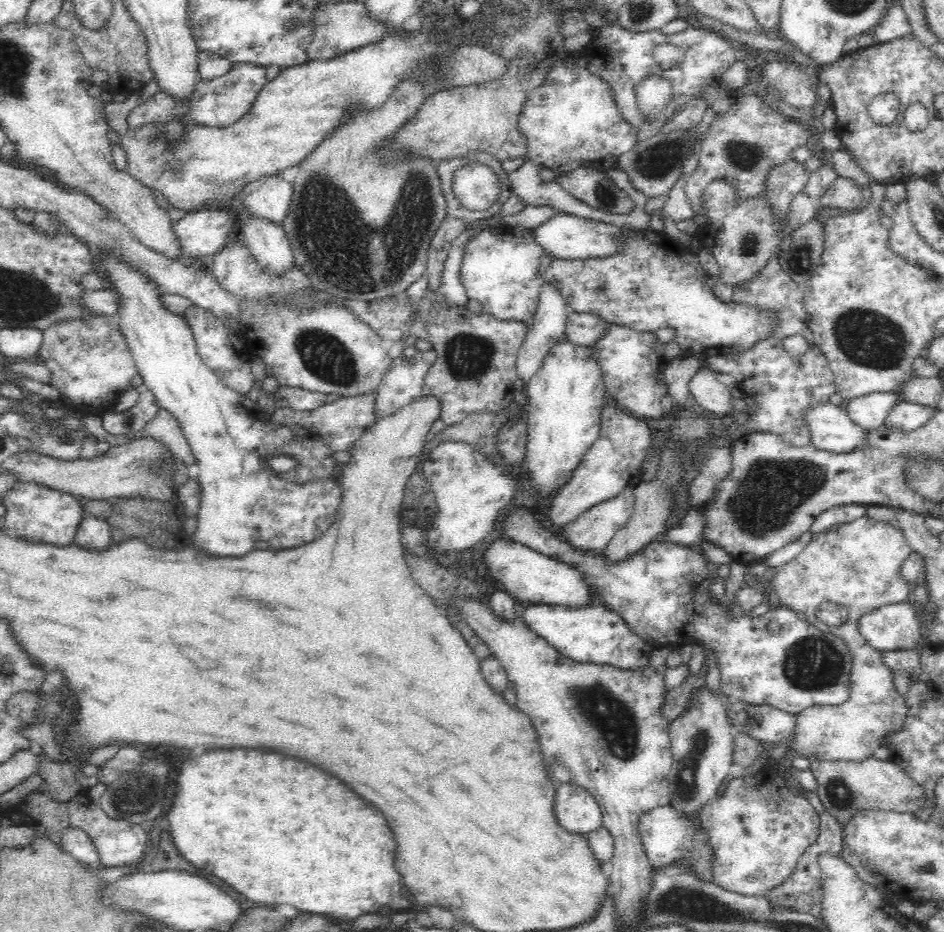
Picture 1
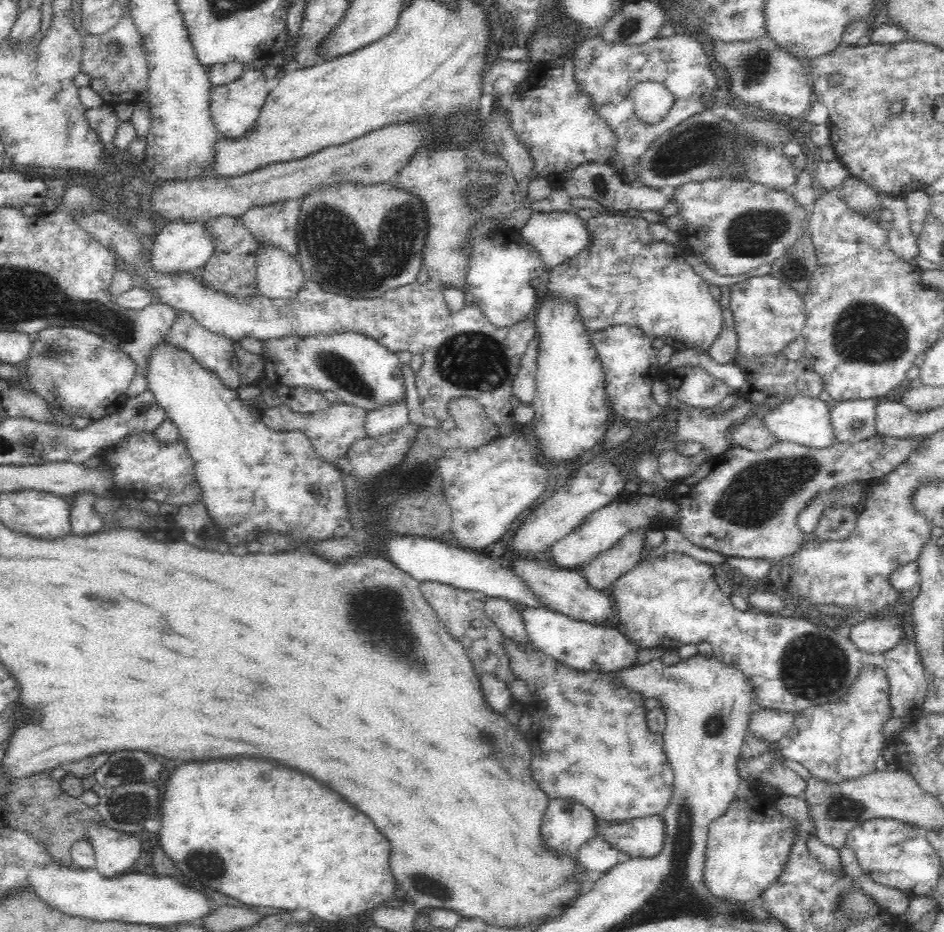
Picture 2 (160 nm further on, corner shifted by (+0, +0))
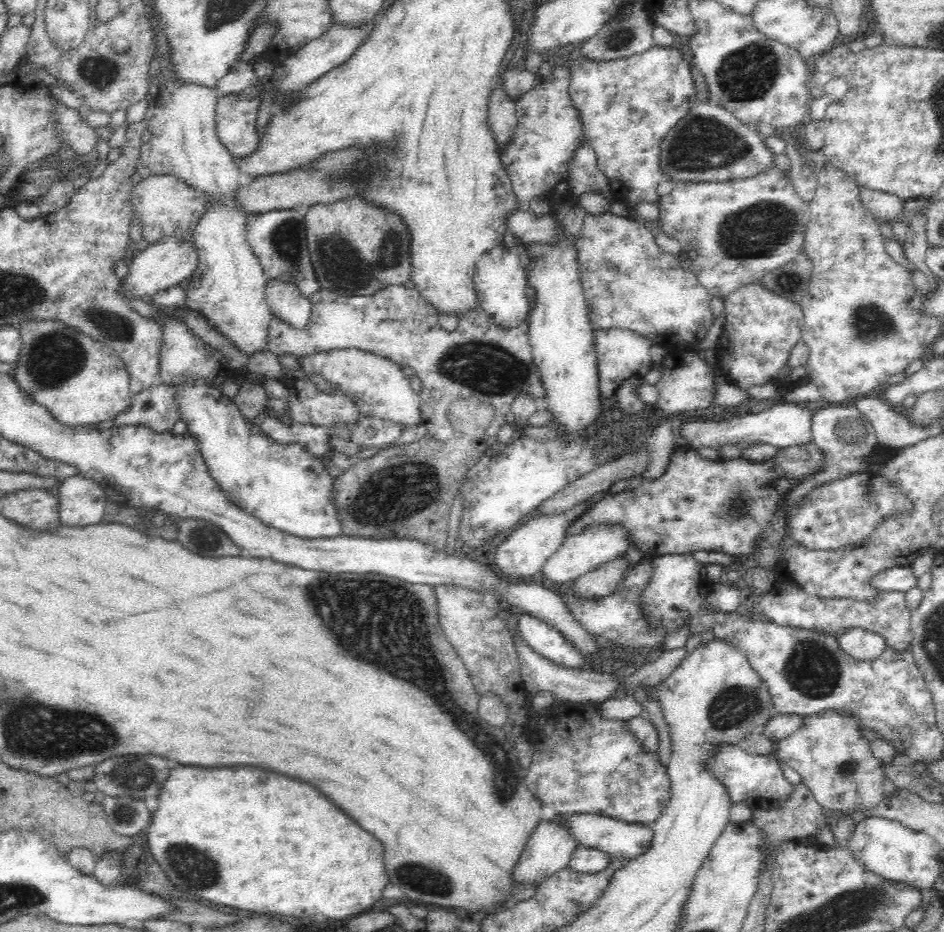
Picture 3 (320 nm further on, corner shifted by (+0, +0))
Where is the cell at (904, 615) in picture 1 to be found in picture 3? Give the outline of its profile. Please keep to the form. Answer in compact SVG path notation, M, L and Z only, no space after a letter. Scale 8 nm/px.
M850 628L840 636L838 643L842 650L860 660L870 660L886 650L886 640L866 628Z

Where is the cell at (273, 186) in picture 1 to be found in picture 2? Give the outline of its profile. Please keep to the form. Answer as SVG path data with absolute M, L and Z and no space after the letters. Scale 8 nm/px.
M282 199L254 205L240 218L243 226L256 237L257 243L270 241L292 255L297 254L295 239L299 199Z

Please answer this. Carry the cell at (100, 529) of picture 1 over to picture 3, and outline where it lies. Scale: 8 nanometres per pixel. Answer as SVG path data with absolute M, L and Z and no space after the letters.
M72 475L58 486L60 521L66 526L100 524L108 495L104 487L84 475Z

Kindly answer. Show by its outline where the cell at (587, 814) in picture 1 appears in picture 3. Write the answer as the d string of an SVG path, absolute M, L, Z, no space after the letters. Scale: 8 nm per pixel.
M556 813L551 819L542 819L538 823L526 848L524 848L524 852L522 852L522 856L520 856L520 860L518 860L518 864L516 864L516 874L514 874L516 881L520 881L520 883L536 881L538 883L553 872L563 873L568 870L570 858L580 844L578 844L579 839L573 834L572 829L568 827L568 823L562 819L565 816L566 814Z

